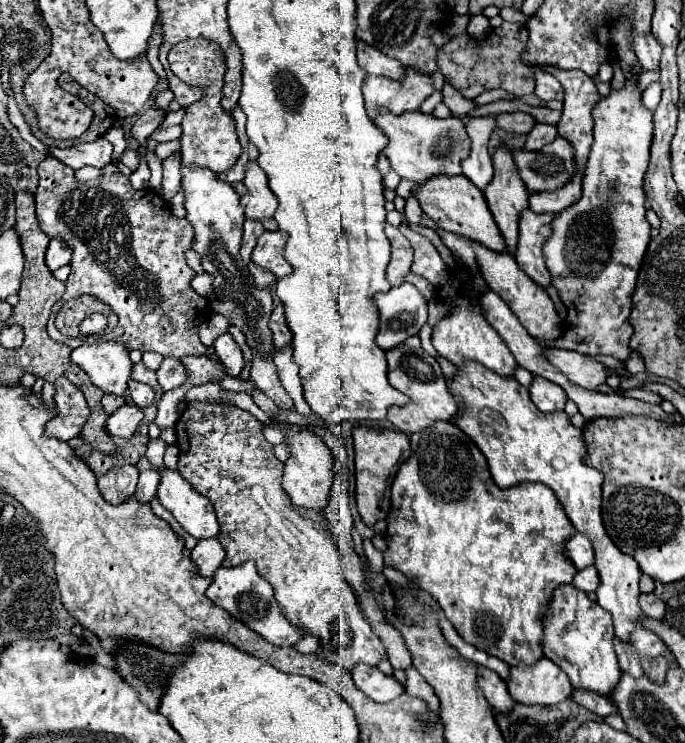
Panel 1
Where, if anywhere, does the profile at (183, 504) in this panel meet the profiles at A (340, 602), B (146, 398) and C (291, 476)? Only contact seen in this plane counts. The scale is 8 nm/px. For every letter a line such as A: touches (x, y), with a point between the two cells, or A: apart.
A: touches (205, 496)
B: apart
C: apart

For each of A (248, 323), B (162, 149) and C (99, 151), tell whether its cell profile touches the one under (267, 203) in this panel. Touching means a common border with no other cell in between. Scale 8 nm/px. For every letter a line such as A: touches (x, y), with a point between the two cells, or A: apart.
A: touches (244, 206)
B: apart
C: apart

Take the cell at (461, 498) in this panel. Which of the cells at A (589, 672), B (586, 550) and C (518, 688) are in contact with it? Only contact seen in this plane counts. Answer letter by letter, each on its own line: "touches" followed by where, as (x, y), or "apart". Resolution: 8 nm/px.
A: touches (543, 615)
B: touches (567, 553)
C: touches (525, 663)

